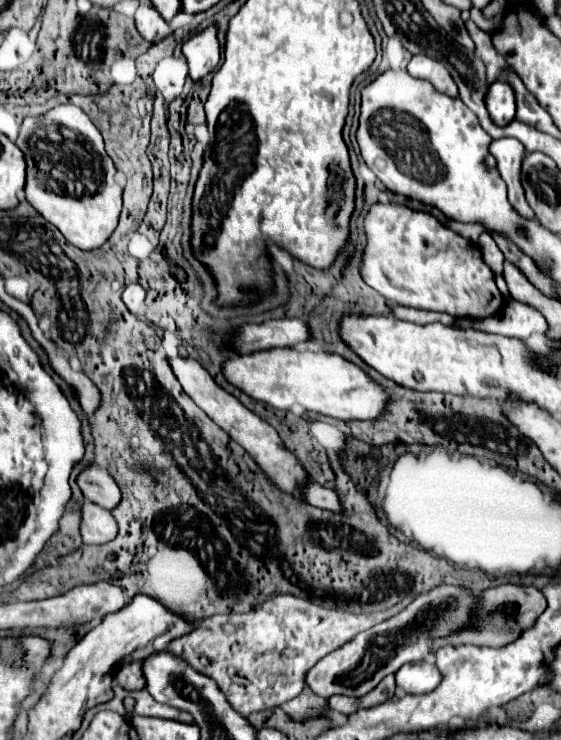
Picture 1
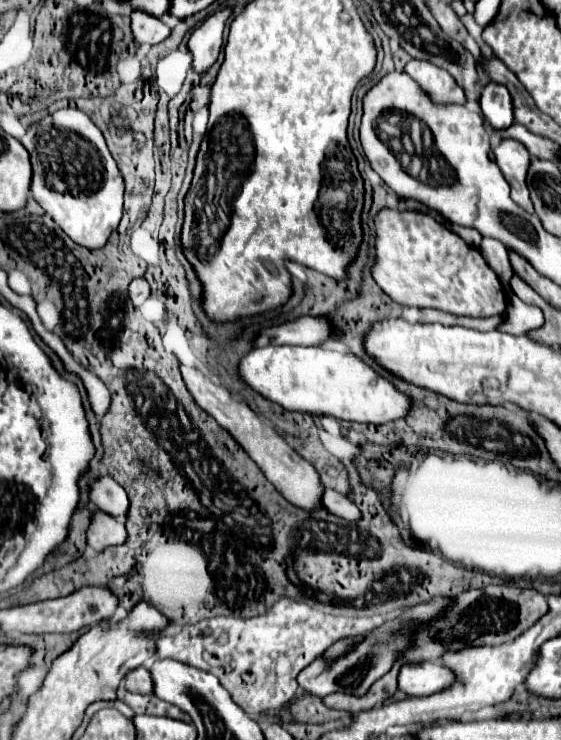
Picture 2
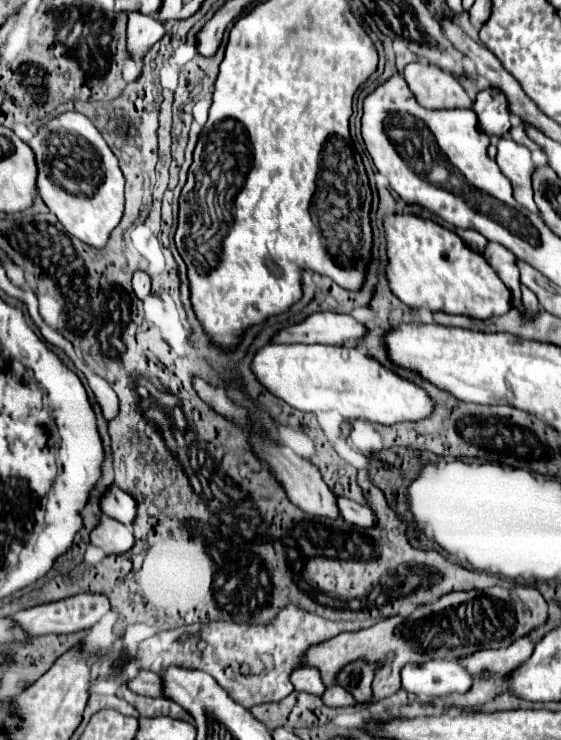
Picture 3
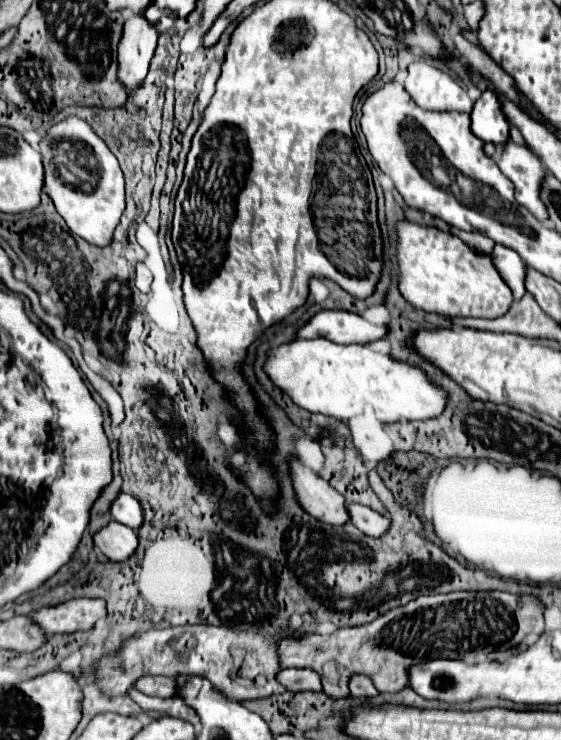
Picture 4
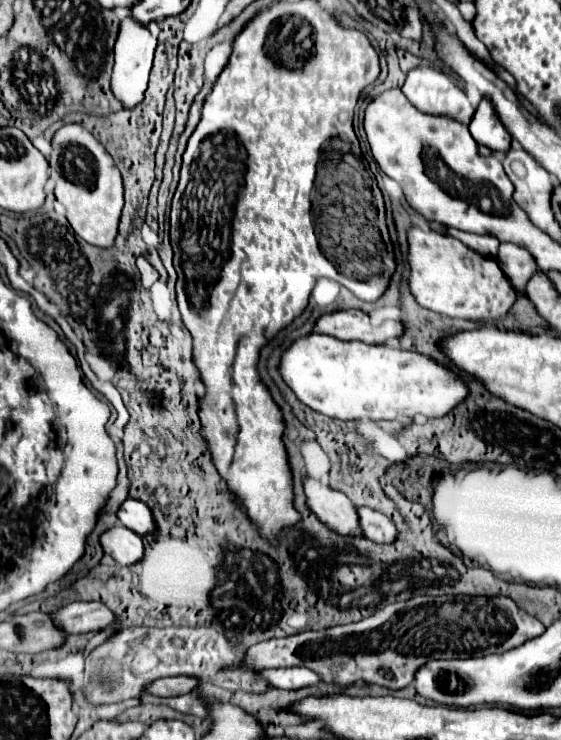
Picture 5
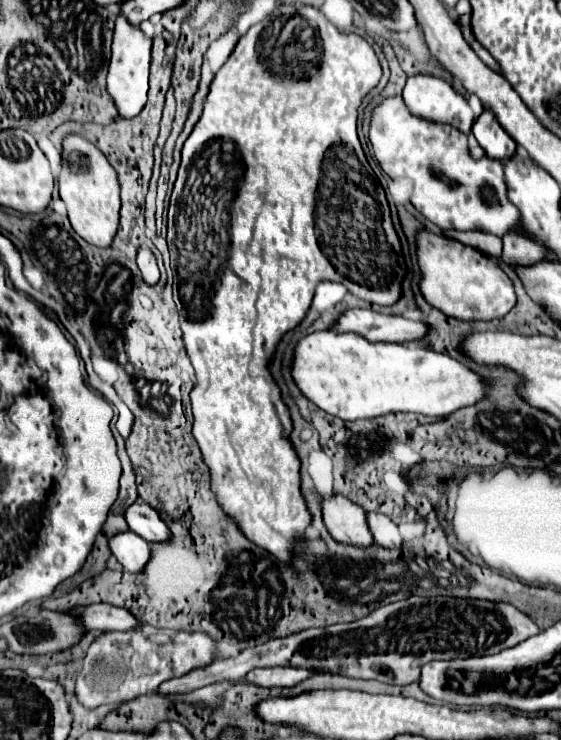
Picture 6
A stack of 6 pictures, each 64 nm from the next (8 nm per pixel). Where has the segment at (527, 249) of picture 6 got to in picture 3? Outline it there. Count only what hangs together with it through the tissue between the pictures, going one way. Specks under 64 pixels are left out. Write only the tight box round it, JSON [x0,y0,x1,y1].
[484,242,520,300]

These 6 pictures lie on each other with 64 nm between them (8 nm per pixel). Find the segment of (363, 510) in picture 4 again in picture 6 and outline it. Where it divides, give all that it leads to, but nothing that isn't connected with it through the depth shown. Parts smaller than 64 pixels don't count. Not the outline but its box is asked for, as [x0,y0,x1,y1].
[366,512,402,548]

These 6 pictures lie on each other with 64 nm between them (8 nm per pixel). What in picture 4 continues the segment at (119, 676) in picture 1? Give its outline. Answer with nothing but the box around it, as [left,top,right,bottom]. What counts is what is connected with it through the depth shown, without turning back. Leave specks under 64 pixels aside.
[134,676,176,698]

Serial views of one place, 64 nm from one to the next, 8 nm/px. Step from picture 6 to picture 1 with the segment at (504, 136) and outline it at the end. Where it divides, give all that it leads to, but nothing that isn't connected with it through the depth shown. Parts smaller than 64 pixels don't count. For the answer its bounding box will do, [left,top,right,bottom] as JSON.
[486,80,516,126]

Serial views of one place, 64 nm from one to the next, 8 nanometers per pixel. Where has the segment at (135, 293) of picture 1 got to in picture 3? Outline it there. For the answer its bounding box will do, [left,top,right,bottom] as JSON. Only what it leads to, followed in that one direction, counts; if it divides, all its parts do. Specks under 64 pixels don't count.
[132,272,150,300]

